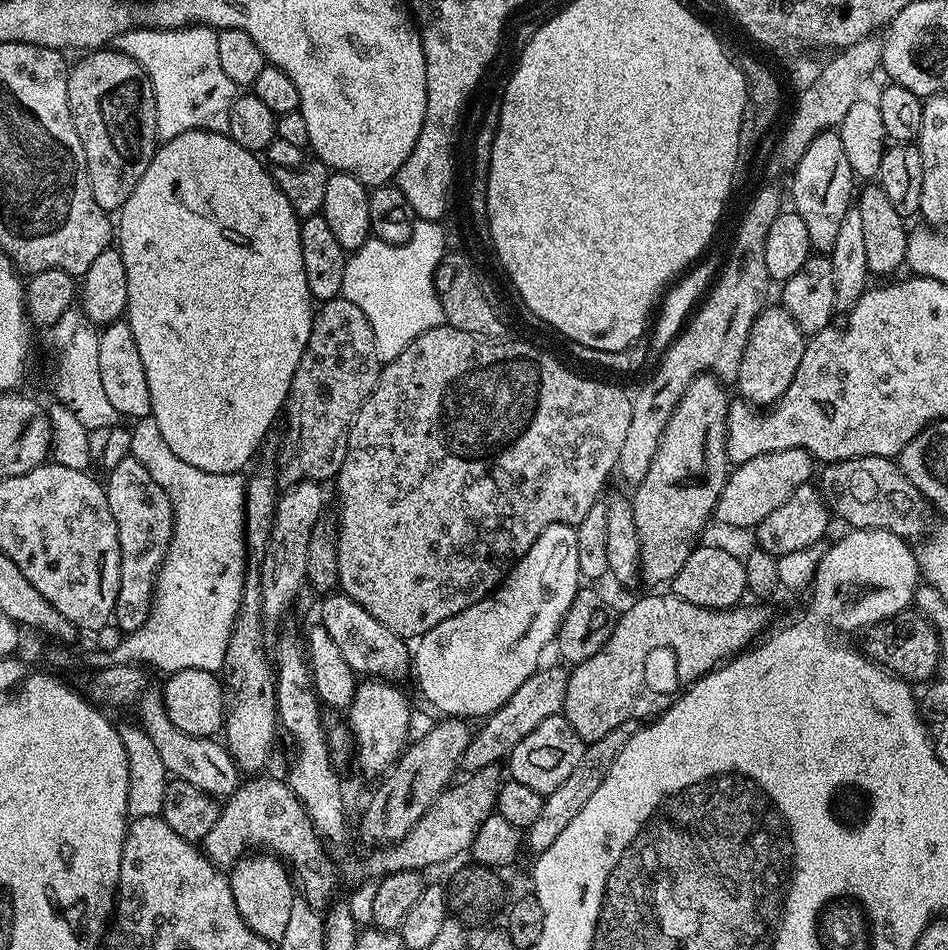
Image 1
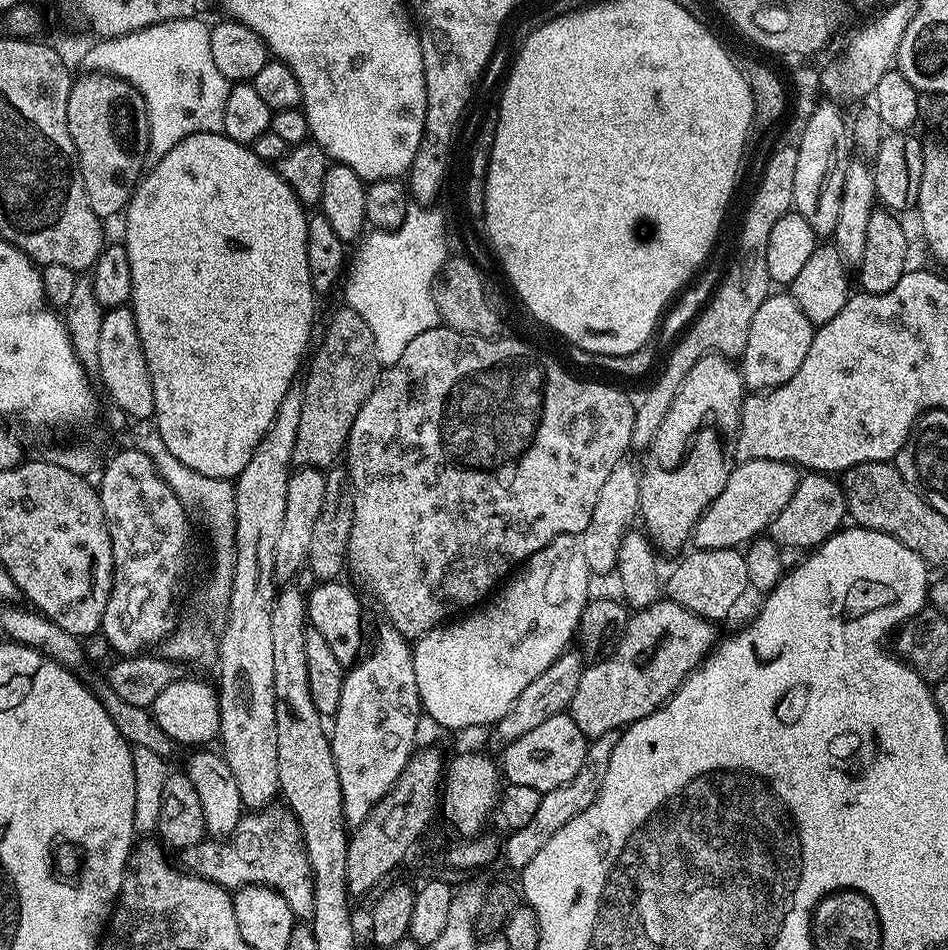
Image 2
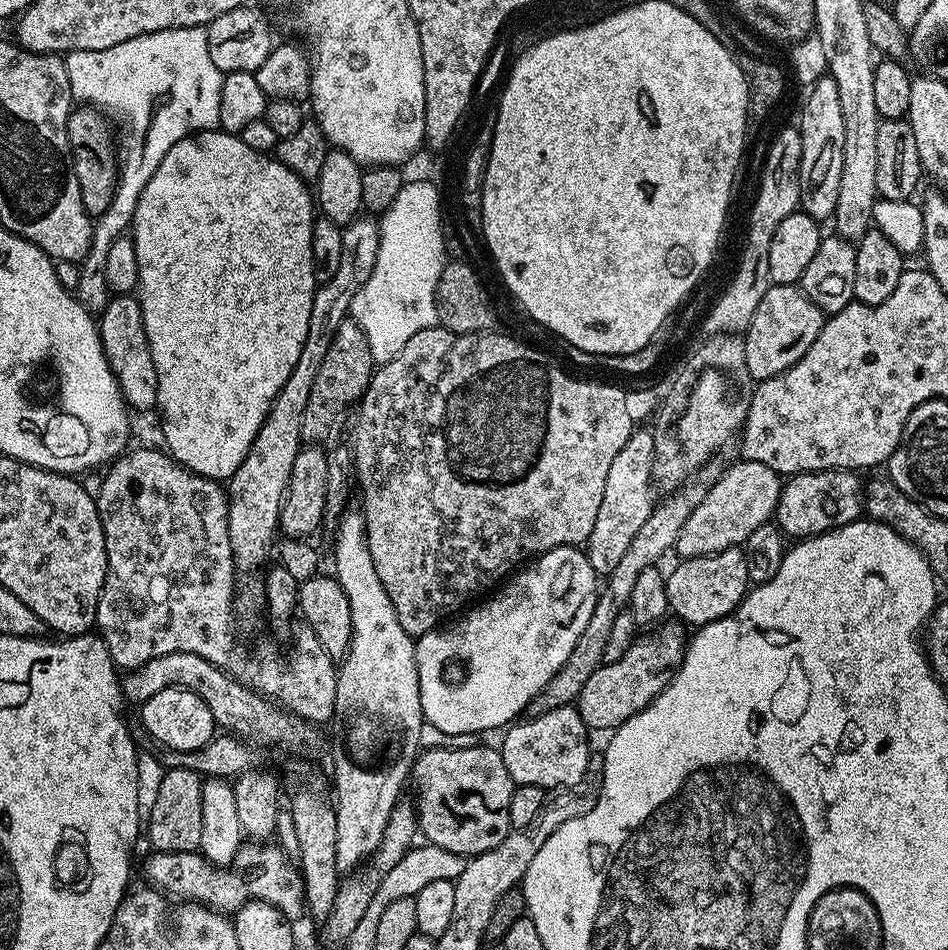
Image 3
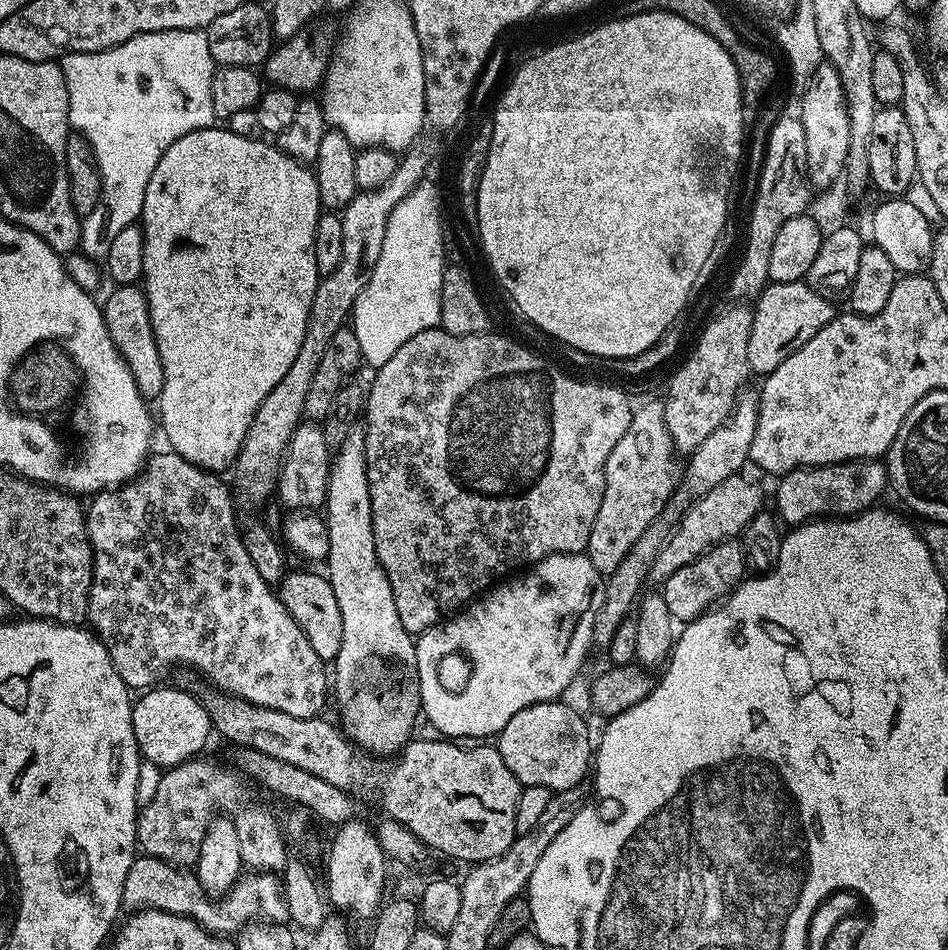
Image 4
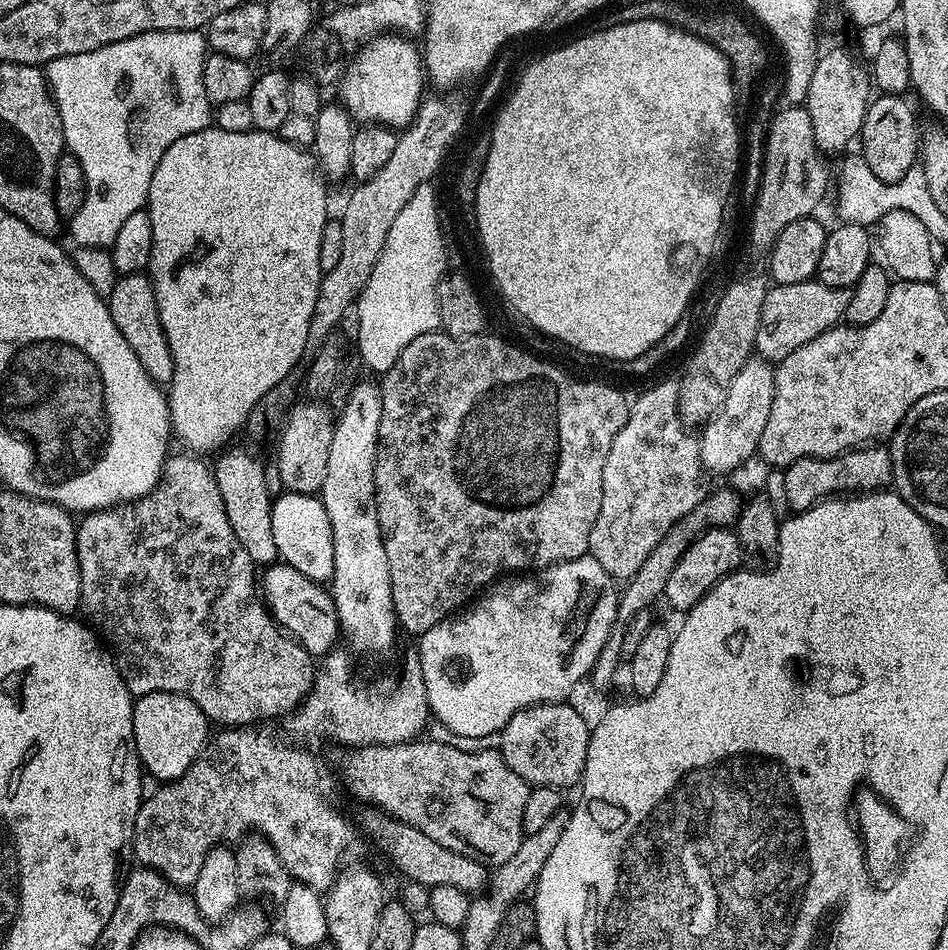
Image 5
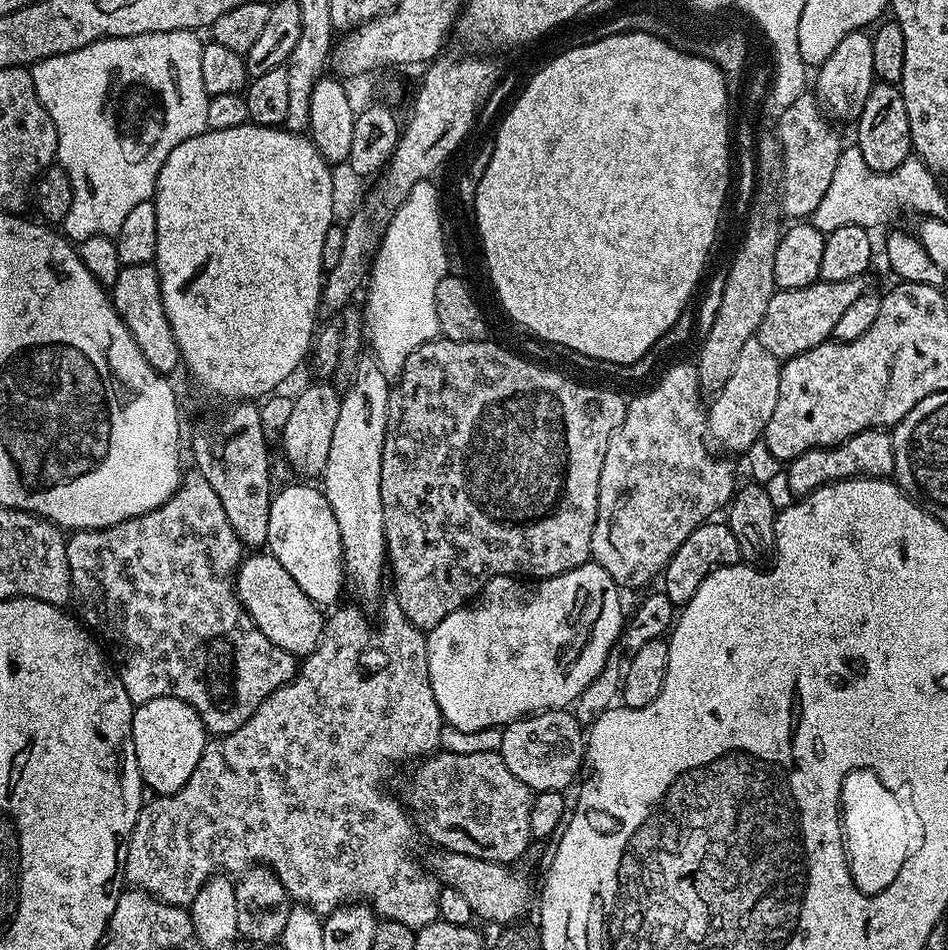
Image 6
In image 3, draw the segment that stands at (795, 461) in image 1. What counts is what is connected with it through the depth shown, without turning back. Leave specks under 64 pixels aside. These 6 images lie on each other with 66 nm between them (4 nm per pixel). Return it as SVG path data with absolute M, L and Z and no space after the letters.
M738 460L738 463L721 473L719 481L710 488L710 493L690 514L679 531L675 553L679 553L681 559L688 559L741 547L754 530L773 519L782 488L781 477L768 466Z

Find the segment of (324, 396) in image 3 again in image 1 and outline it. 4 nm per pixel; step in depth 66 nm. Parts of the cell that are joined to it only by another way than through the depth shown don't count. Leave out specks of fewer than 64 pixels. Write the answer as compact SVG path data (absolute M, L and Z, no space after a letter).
M343 298L323 301L315 309L310 338L306 342L306 350L302 350L298 370L294 370L294 378L288 391L288 403L284 405L282 413L285 432L280 440L280 449L276 452L277 473L275 472L281 485L291 486L304 480L331 481L340 473L340 467L346 458L352 423L356 421L356 415L366 398L370 398L380 377L381 367L382 362L374 346L374 330L370 330L366 314L362 314L362 310L354 306L354 302Z

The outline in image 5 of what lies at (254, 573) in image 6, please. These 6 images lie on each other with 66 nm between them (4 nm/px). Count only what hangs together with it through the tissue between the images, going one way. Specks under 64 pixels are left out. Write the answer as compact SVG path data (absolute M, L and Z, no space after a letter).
M277 562L263 569L258 588L268 611L272 613L272 619L314 658L323 658L327 652L337 647L341 635L340 619L331 591L323 583L298 574L294 566Z

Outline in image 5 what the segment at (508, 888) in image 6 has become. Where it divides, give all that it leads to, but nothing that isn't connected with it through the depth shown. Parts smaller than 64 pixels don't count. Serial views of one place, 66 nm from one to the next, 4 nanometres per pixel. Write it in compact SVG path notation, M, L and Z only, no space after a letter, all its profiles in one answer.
M372 808L366 811L368 812L362 818L366 821L369 836L388 855L393 866L405 876L405 881L422 884L427 889L434 886L458 886L458 890L469 894L480 894L487 889L490 872L485 865L474 858L466 858L466 854L446 850L446 846L434 842L434 838L426 838L422 830L414 830L414 826L404 824L401 820L395 820Z

